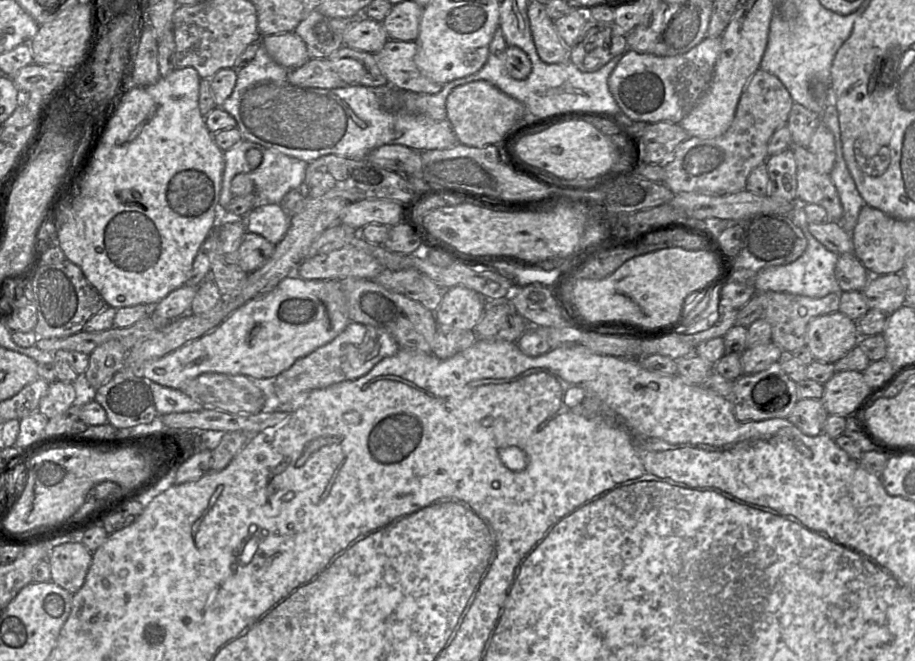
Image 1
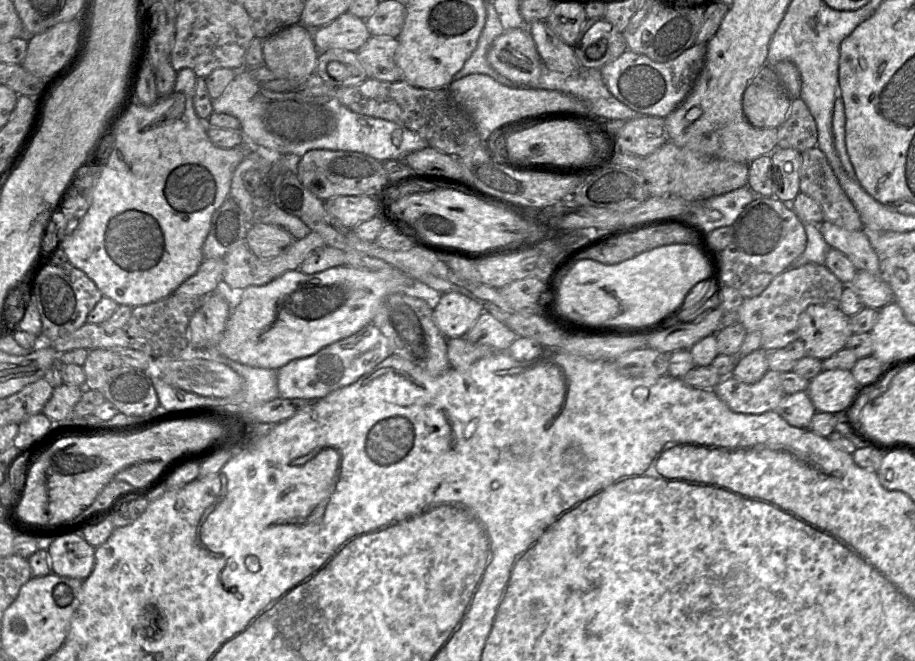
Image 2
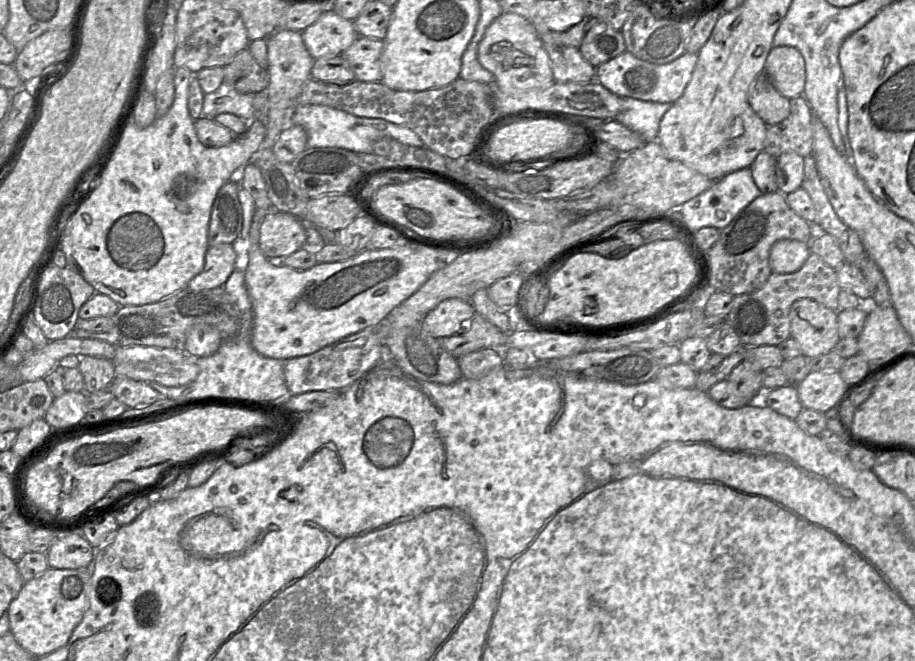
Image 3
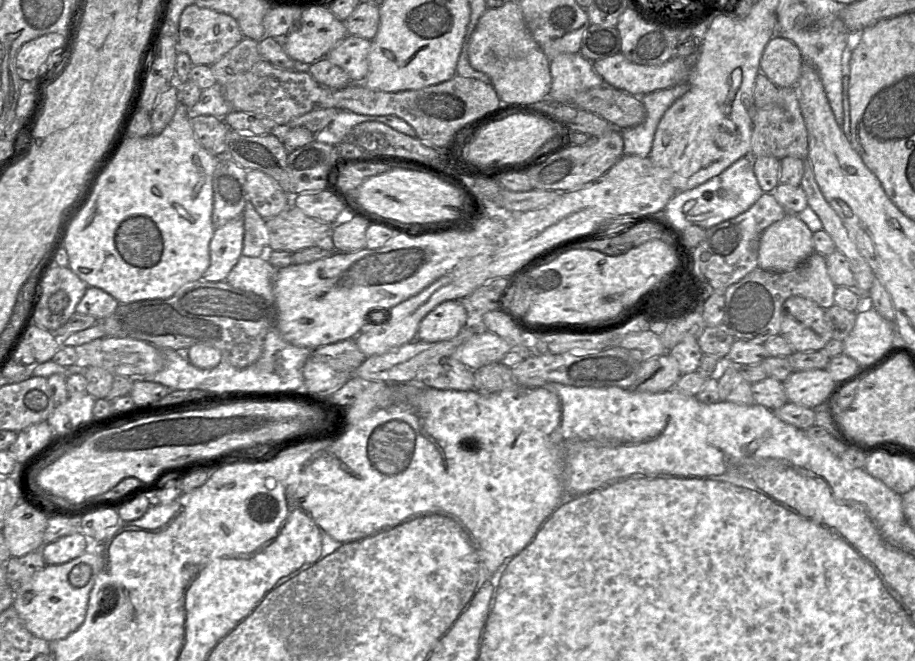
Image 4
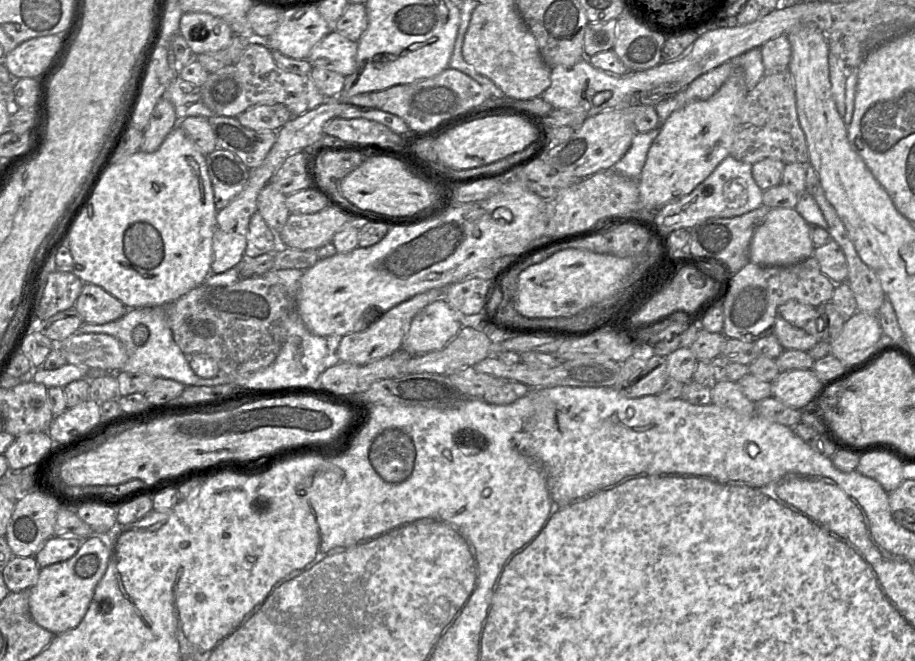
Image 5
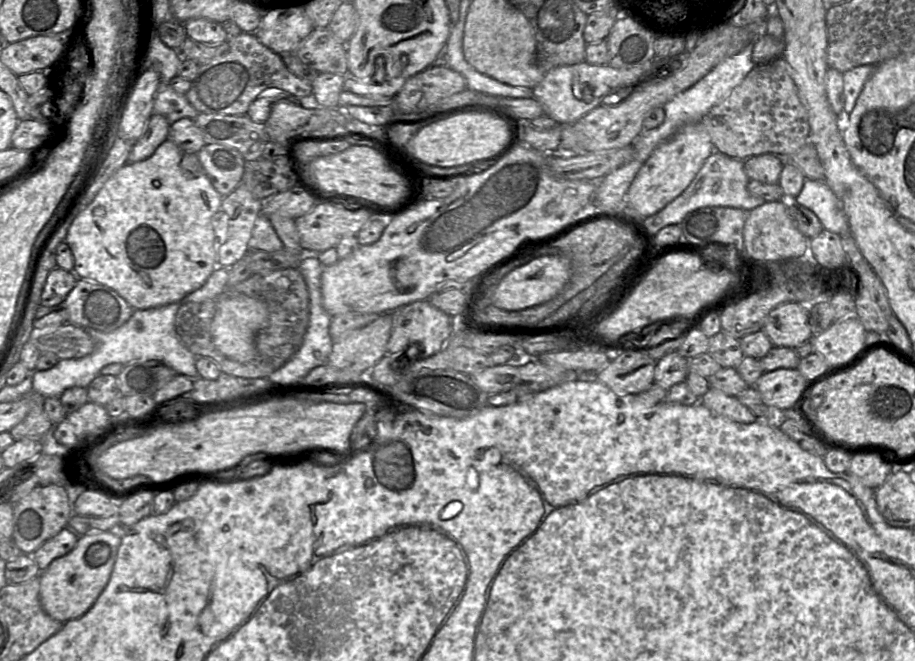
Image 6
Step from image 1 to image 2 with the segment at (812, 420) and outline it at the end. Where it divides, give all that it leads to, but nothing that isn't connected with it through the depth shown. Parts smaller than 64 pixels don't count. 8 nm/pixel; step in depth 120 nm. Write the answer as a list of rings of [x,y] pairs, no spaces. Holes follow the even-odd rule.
[[[797,392],[785,395],[776,412],[791,426],[809,429],[816,410],[807,392]]]

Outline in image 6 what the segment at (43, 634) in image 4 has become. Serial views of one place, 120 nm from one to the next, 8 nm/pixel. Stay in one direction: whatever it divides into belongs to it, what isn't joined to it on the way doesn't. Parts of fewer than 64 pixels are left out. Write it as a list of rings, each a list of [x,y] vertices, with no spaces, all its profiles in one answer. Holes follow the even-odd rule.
[[[105,531],[79,536],[75,547],[66,555],[53,560],[38,575],[39,599],[43,610],[64,623],[84,615],[107,585],[121,543],[118,531]]]

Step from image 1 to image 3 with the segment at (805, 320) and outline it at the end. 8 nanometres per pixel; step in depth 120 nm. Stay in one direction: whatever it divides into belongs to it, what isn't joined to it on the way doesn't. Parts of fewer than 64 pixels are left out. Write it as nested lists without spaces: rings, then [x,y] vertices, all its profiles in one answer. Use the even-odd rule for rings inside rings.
[[[811,252],[798,271],[787,274],[772,272],[762,287],[734,296],[726,323],[735,330],[744,347],[778,346],[790,338],[789,312],[793,302],[800,298],[810,298],[838,311],[838,296],[841,290],[837,271],[828,266],[819,255]]]

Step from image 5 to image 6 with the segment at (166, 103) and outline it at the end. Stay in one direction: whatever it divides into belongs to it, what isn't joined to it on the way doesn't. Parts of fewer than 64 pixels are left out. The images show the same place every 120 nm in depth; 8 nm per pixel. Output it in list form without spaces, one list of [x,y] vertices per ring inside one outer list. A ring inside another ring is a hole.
[[[153,114],[143,135],[132,145],[127,163],[139,162],[151,157],[155,150],[168,139],[170,124],[167,119]]]

